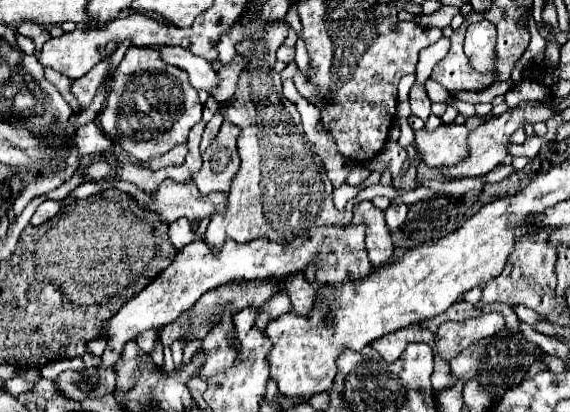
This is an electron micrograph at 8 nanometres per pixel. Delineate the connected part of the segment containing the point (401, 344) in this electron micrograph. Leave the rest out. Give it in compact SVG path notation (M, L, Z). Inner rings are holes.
M408 325L372 341L370 345L386 359L386 363L394 363L408 343L426 343L434 349L434 333L420 329L418 325Z

